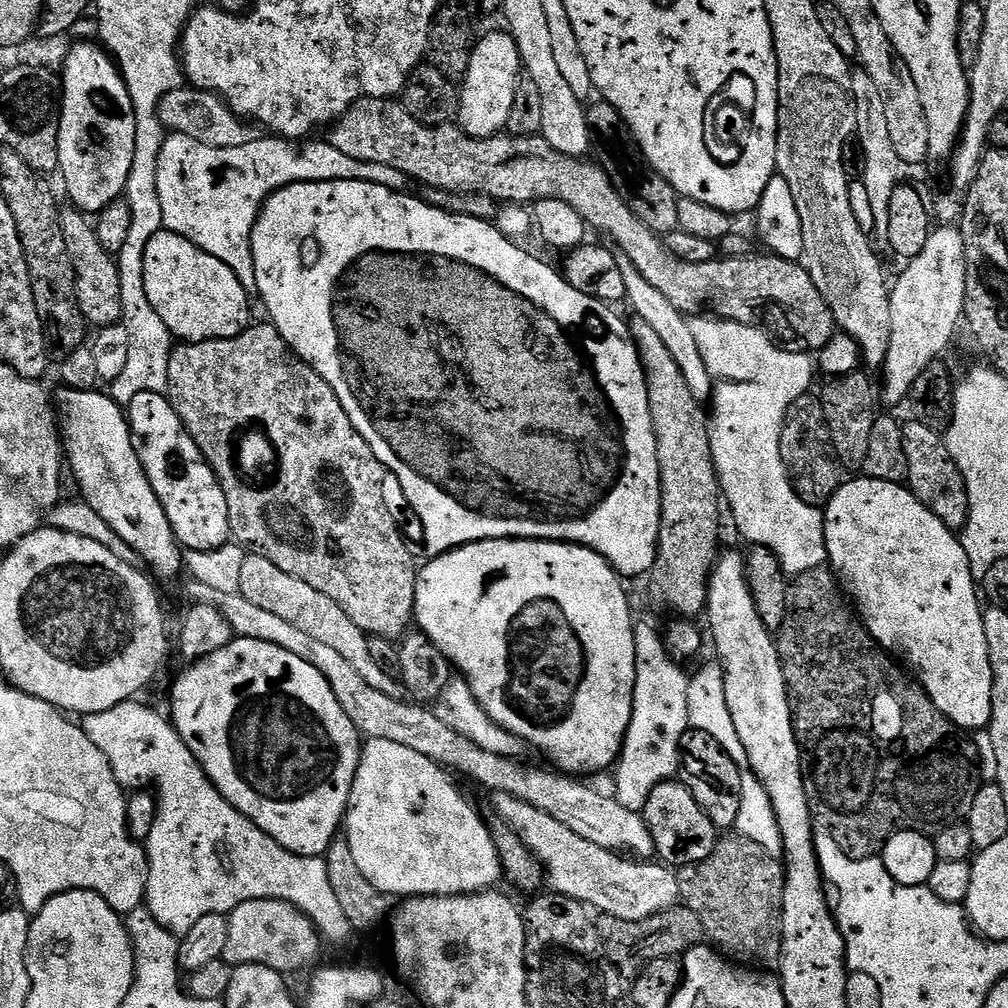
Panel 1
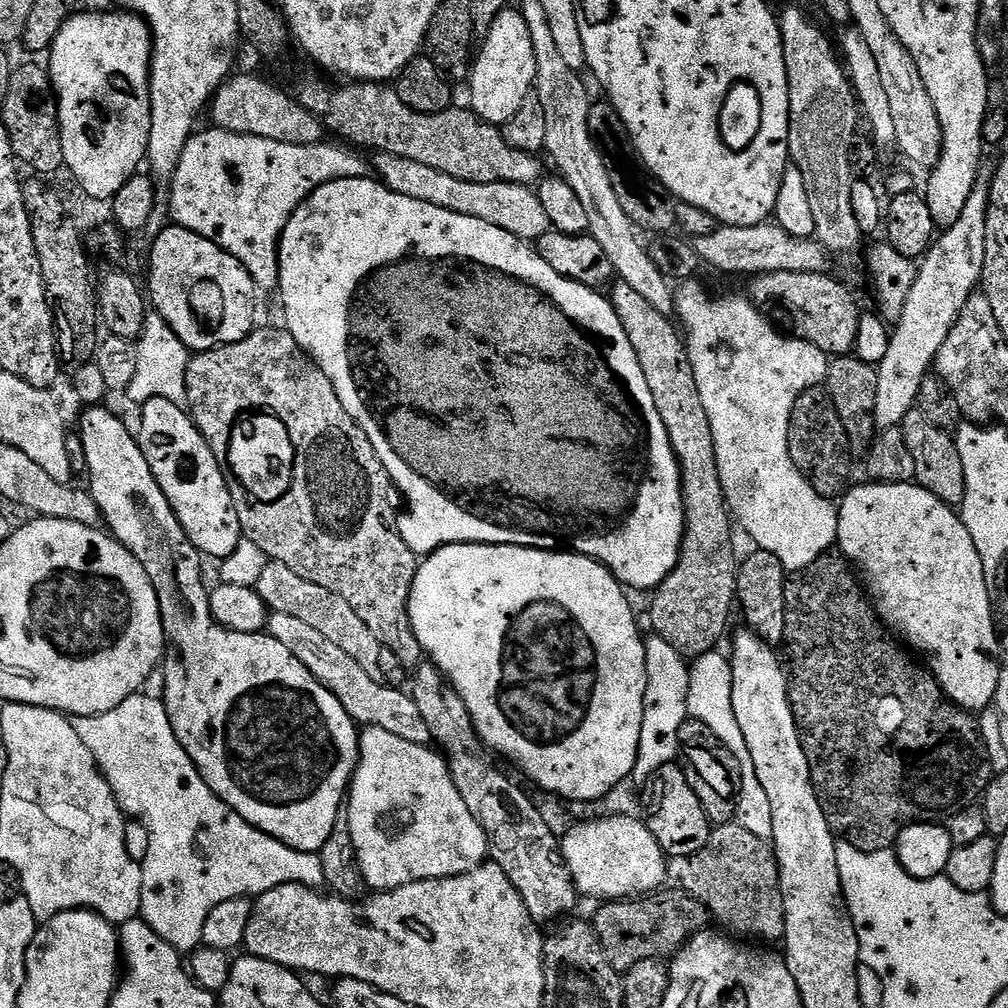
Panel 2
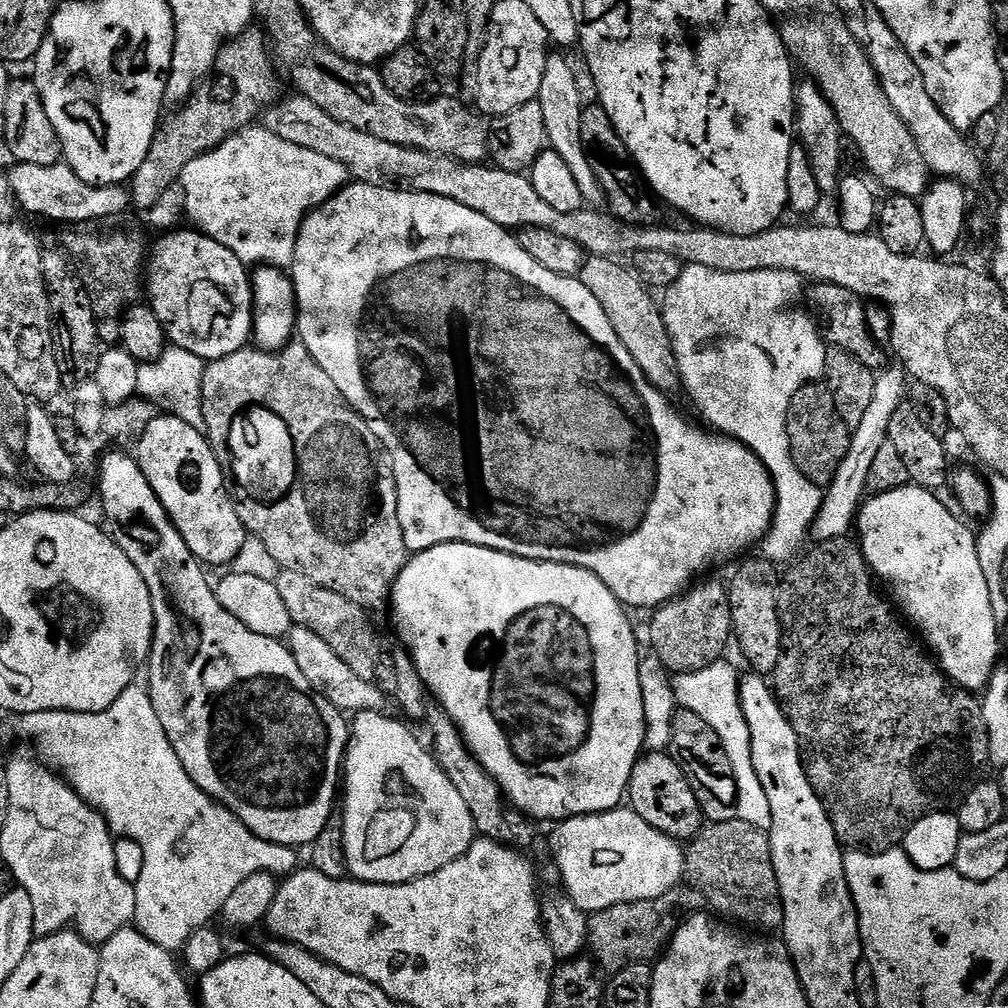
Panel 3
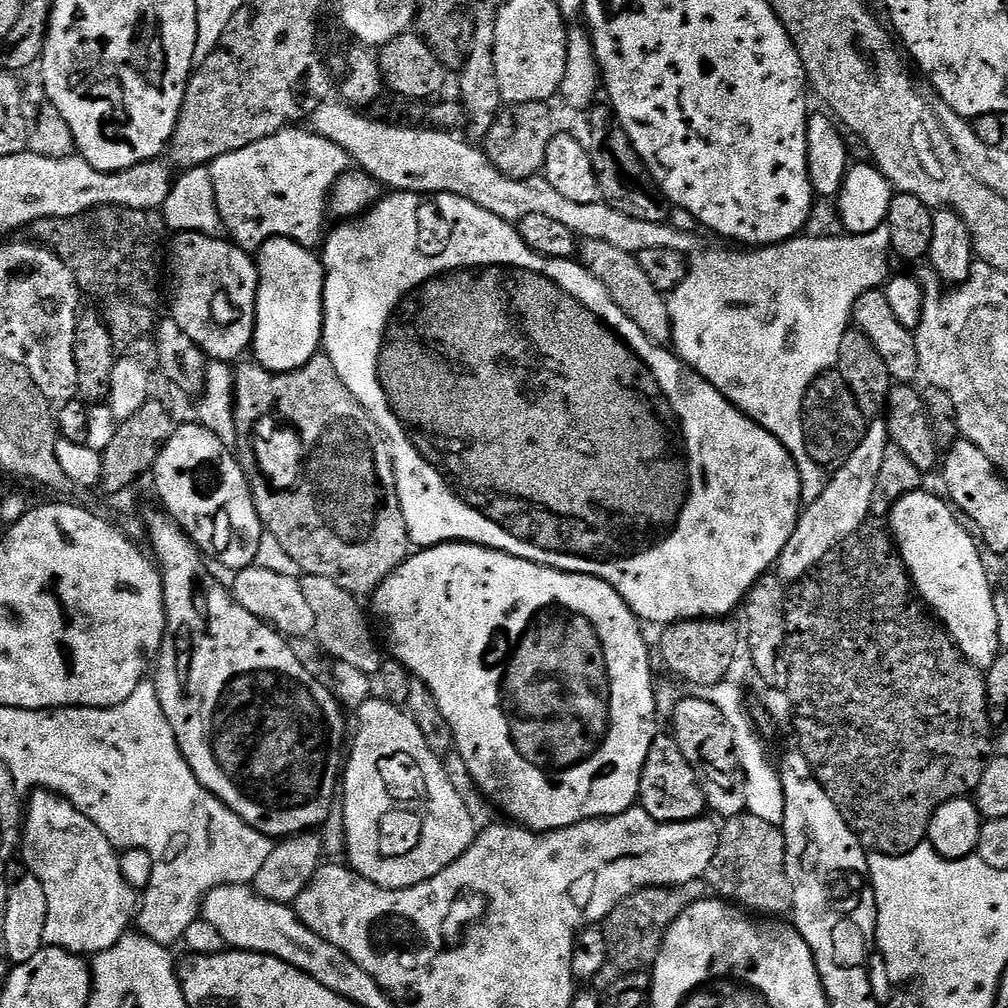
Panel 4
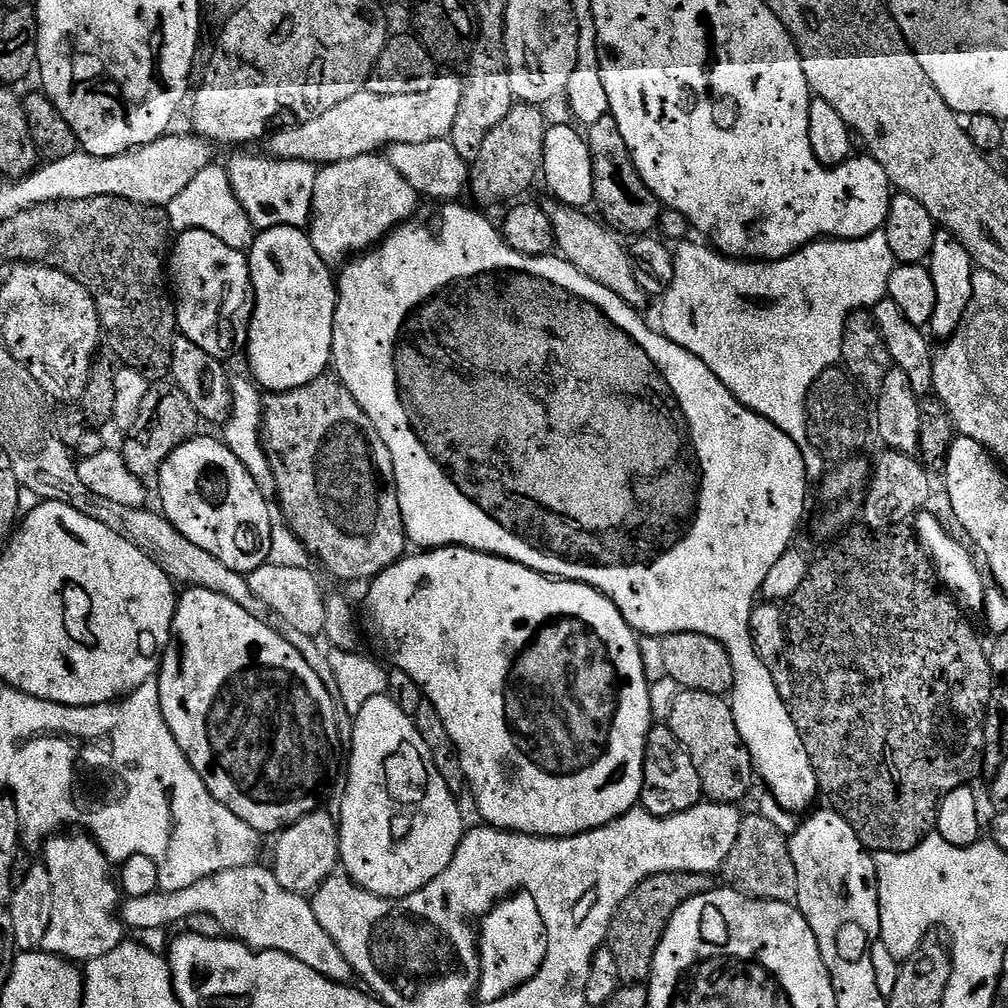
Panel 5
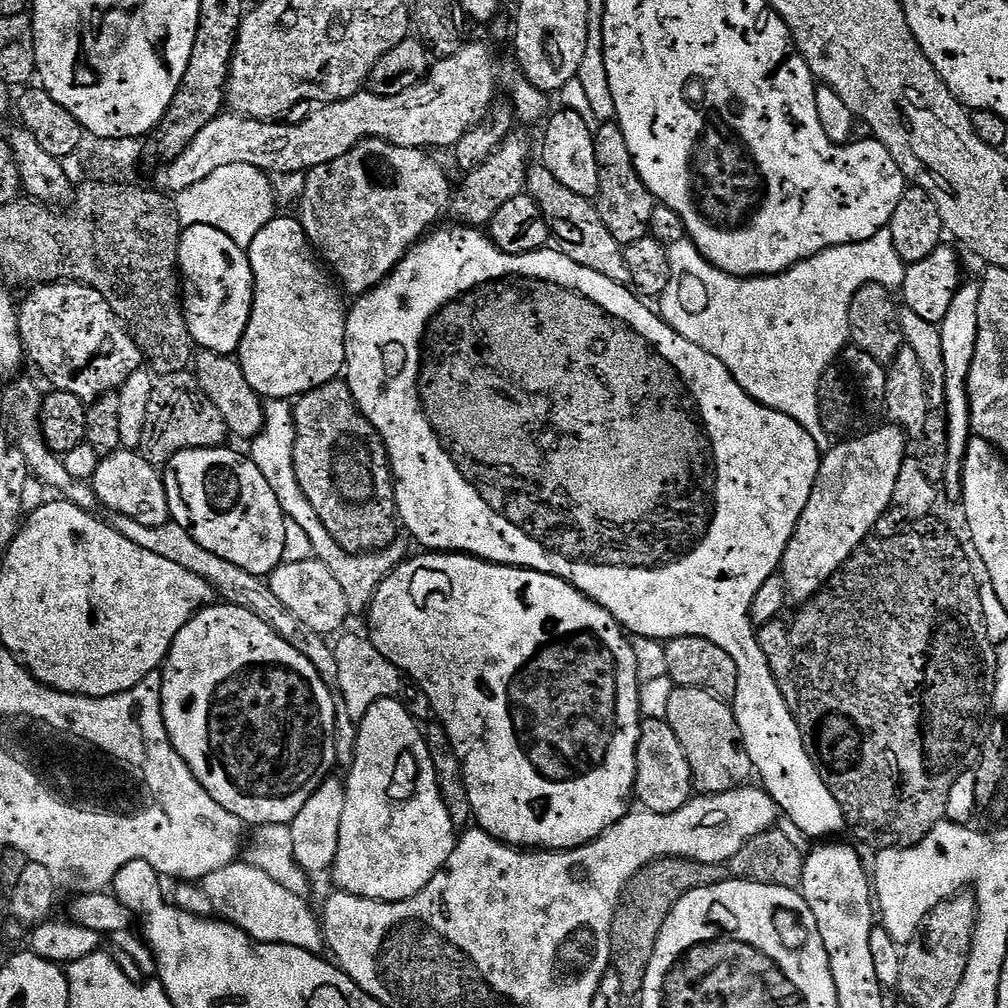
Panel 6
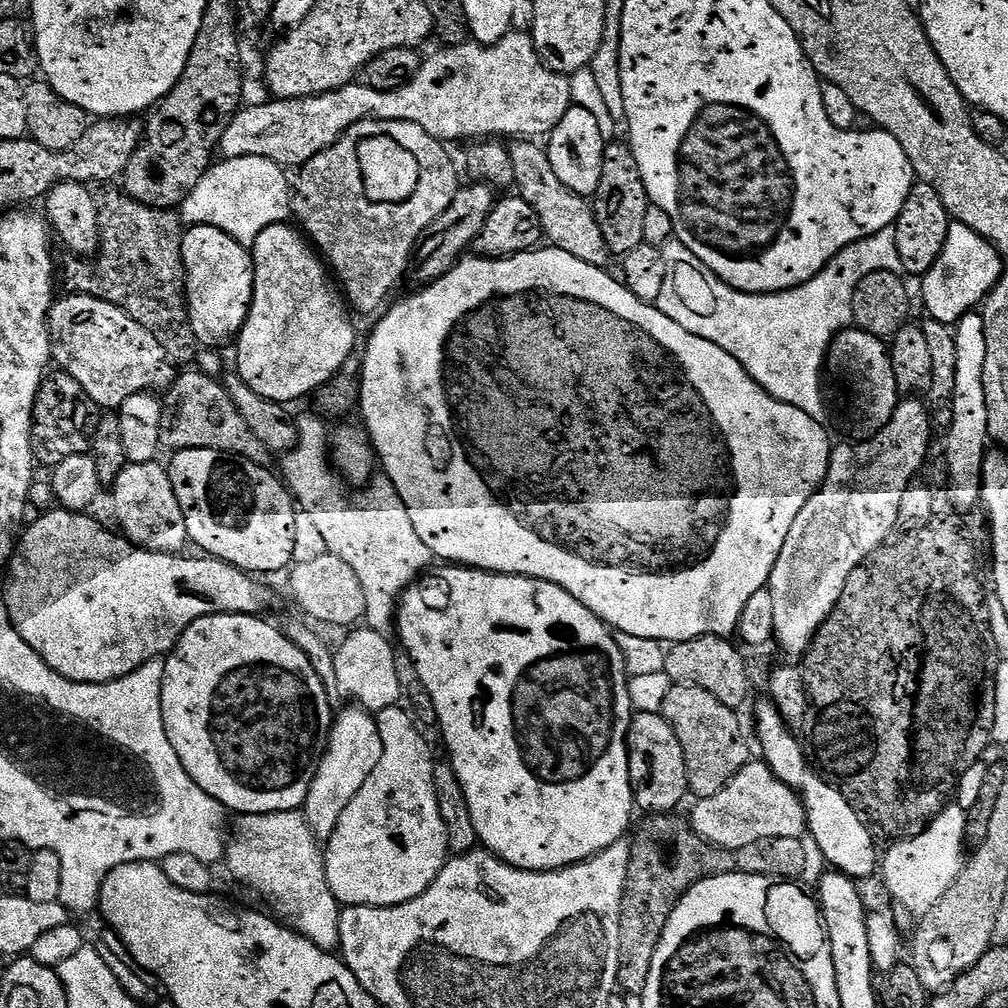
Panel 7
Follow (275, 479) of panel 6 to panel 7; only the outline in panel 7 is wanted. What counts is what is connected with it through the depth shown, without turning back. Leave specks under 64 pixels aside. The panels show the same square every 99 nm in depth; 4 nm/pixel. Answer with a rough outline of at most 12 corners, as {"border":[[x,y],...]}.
{"border":[[297,415],[282,478],[354,570],[389,637],[433,565],[390,482],[352,504],[321,415]]}

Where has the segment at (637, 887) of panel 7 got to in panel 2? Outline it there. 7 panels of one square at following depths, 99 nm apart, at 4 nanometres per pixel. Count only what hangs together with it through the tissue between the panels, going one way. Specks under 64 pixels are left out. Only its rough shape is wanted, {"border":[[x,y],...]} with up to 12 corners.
{"border":[[689,892],[604,902],[594,927],[621,974],[707,929]]}

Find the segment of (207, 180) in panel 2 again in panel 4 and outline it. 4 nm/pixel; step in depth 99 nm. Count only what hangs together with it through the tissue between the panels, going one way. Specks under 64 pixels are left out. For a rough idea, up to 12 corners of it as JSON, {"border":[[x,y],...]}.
{"border":[[304,126],[222,154],[210,175],[245,250],[315,249],[344,150]]}

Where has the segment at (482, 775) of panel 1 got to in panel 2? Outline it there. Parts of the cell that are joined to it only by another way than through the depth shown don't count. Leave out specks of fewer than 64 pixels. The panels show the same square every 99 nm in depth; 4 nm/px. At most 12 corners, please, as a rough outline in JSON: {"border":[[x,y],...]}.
{"border":[[272,612],[282,642],[359,725],[426,746],[411,695],[302,618]]}

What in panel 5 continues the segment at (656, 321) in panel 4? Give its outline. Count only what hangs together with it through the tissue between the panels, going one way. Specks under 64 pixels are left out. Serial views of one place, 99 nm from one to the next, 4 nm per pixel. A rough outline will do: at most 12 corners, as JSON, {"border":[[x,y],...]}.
{"border":[[547,205],[567,263],[629,302],[641,299],[628,248],[587,211]]}

